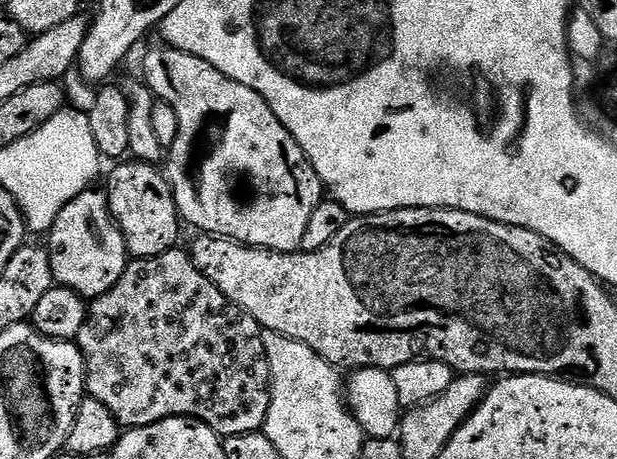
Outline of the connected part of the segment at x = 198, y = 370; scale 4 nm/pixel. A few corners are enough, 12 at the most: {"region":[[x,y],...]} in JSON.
{"region":[[187,250],[132,259],[74,340],[124,429],[270,413],[265,330]]}

